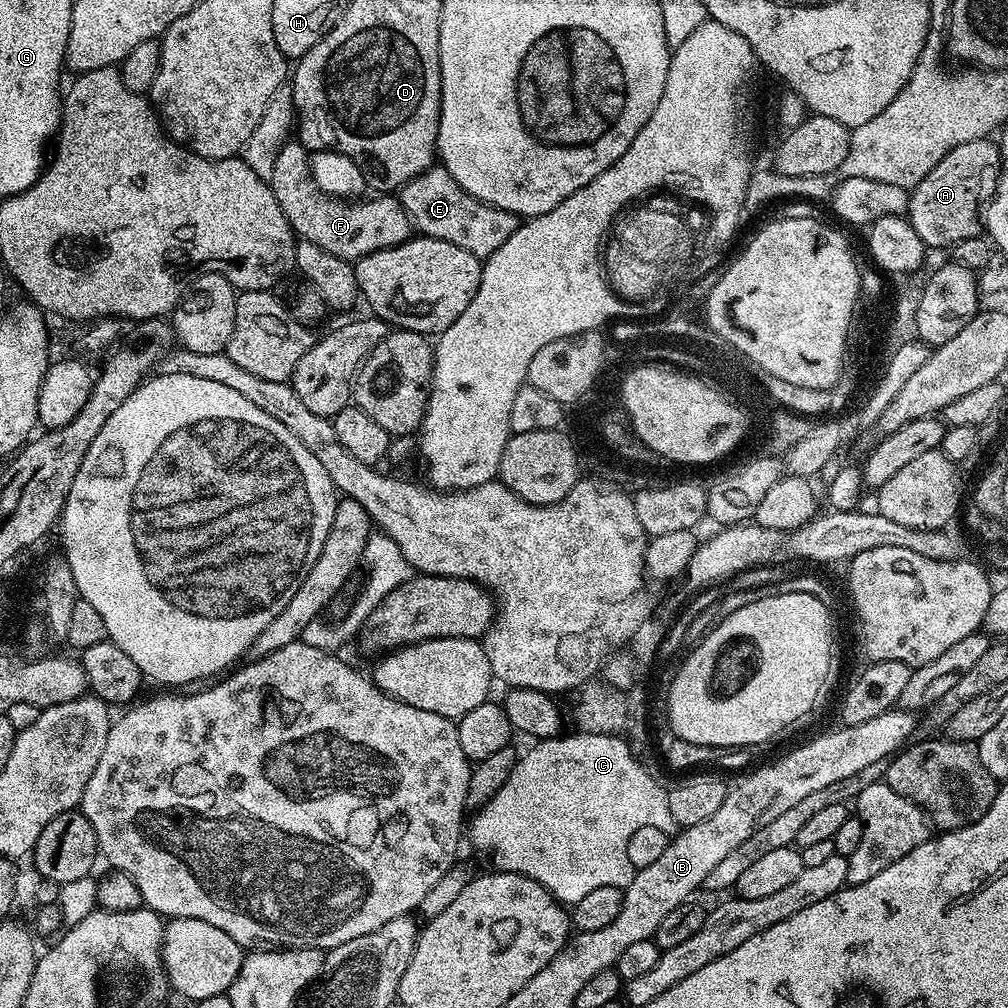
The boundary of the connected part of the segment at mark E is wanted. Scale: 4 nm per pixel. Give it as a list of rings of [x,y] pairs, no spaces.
[[[442,166],[427,168],[406,182],[399,189],[398,199],[417,233],[433,236],[442,242],[454,242],[454,246],[462,246],[462,250],[470,250],[470,254],[481,258],[494,254],[494,250],[498,250],[518,226],[517,216],[466,194]]]

